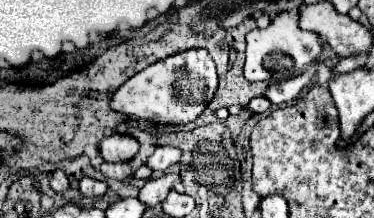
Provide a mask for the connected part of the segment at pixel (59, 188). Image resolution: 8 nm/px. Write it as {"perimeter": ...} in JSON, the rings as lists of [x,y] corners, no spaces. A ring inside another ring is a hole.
{"perimeter":[[[56,170],[50,174],[50,186],[56,194],[64,194],[70,188],[70,180],[62,170]]]}

